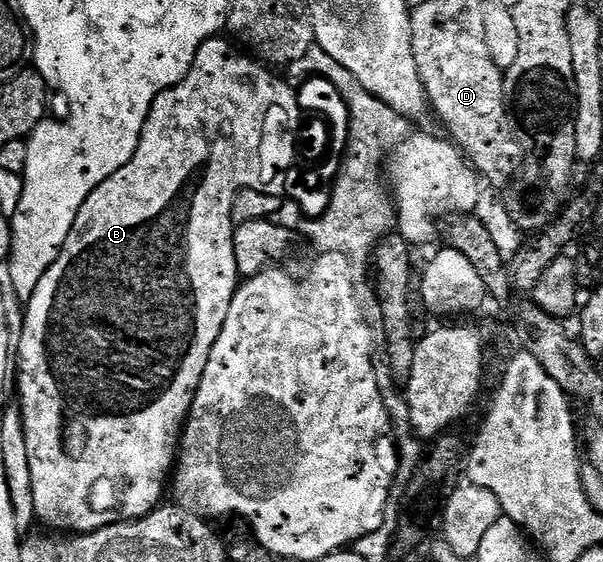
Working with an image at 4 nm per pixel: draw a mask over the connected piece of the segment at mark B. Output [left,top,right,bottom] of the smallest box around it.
[18,35,299,535]

